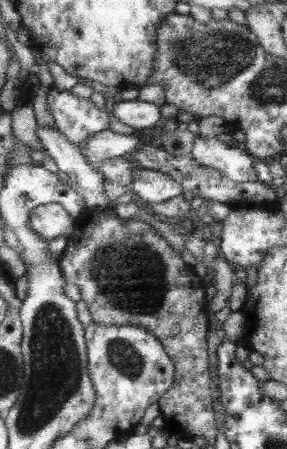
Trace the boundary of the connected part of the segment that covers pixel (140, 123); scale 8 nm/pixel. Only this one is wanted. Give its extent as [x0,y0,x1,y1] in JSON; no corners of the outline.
[113,99,162,130]

